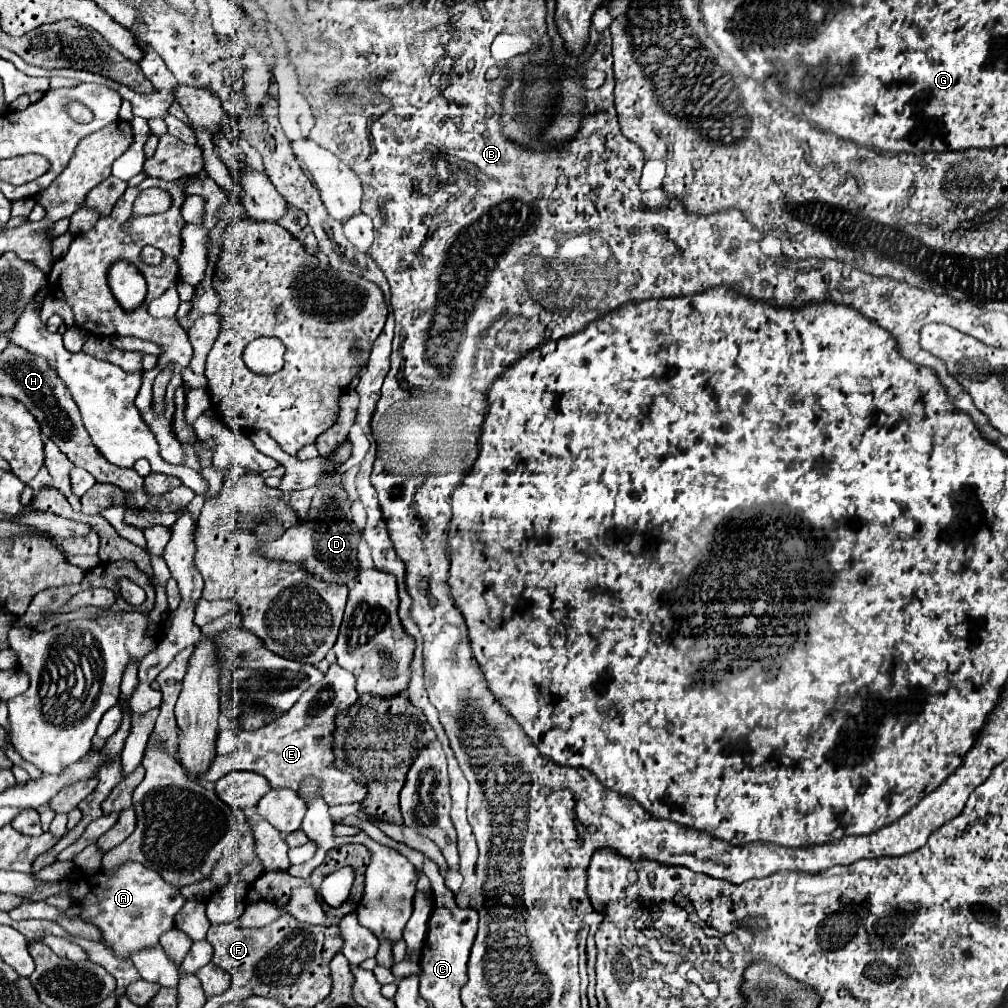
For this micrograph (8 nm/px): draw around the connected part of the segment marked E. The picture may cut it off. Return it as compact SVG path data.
M336 663L330 665L328 673L324 675L324 679L316 685L312 685L310 689L304 691L304 695L294 703L294 707L290 711L286 711L284 715L280 715L278 719L274 719L270 725L262 727L262 729L256 729L256 731L246 731L242 729L238 733L238 747L234 753L230 755L224 755L224 757L216 757L208 769L208 773L200 779L200 783L216 783L220 777L224 777L226 773L232 773L232 771L252 771L252 773L260 773L262 777L268 779L268 783L274 787L274 789L292 789L294 793L298 793L300 797L304 797L300 793L300 785L306 777L316 777L320 781L320 795L322 799L332 807L332 805L342 805L342 803L360 803L368 789L364 785L358 785L350 773L346 771L340 771L336 767L336 757L334 757L334 729L336 729L336 717L340 711L352 707L358 699L356 695L356 689L354 689L356 681L354 681L354 675L344 671L342 667L336 667Z

